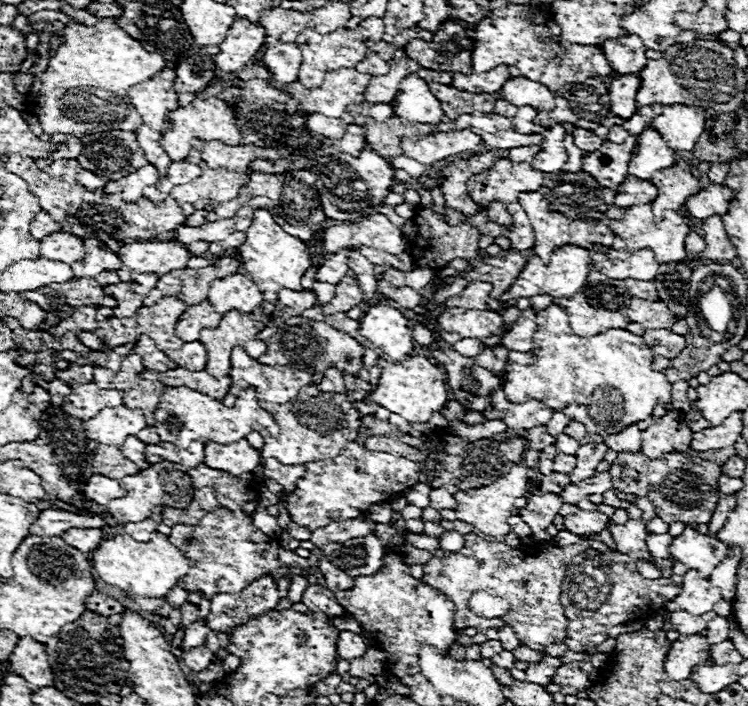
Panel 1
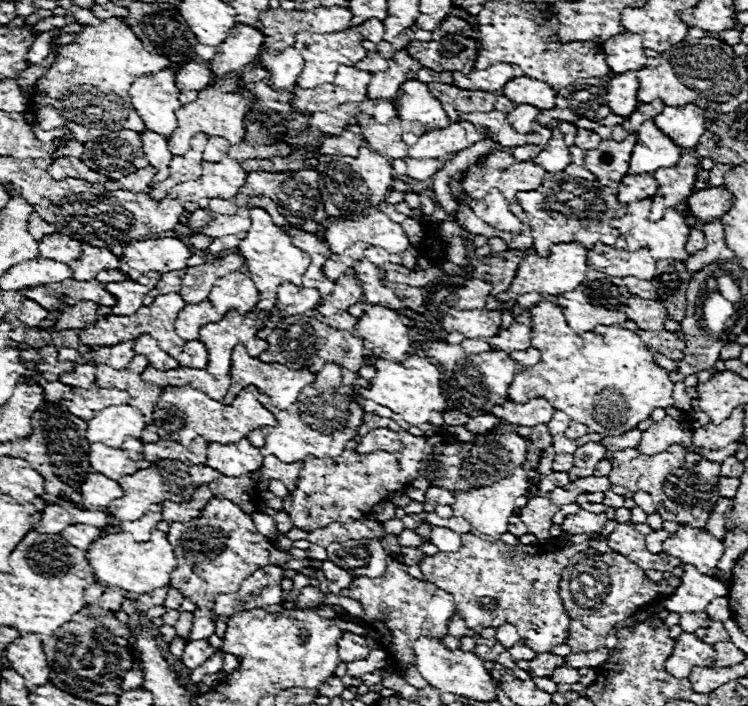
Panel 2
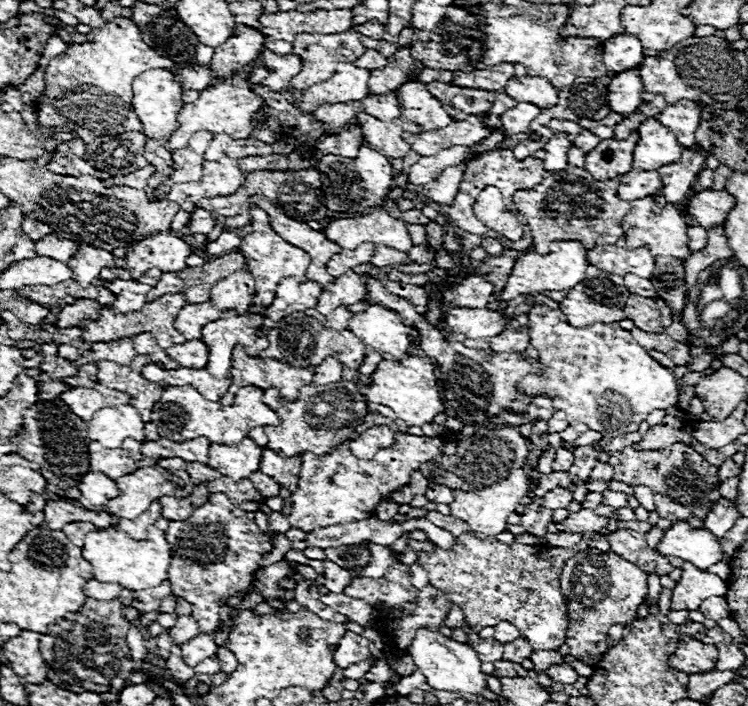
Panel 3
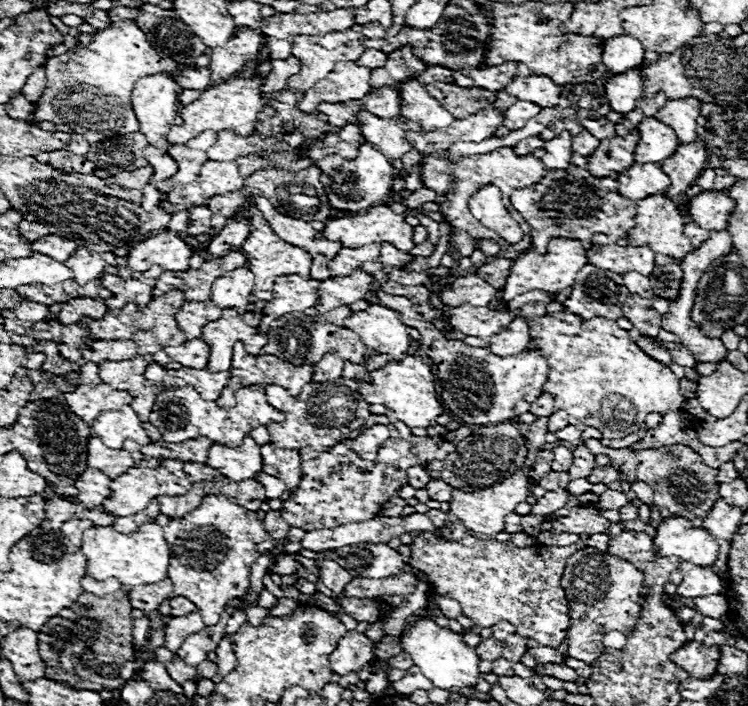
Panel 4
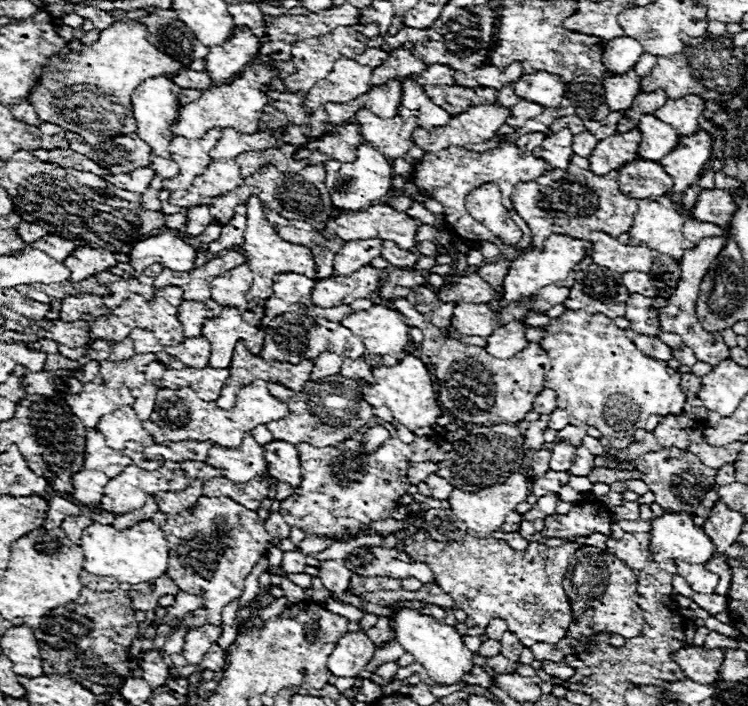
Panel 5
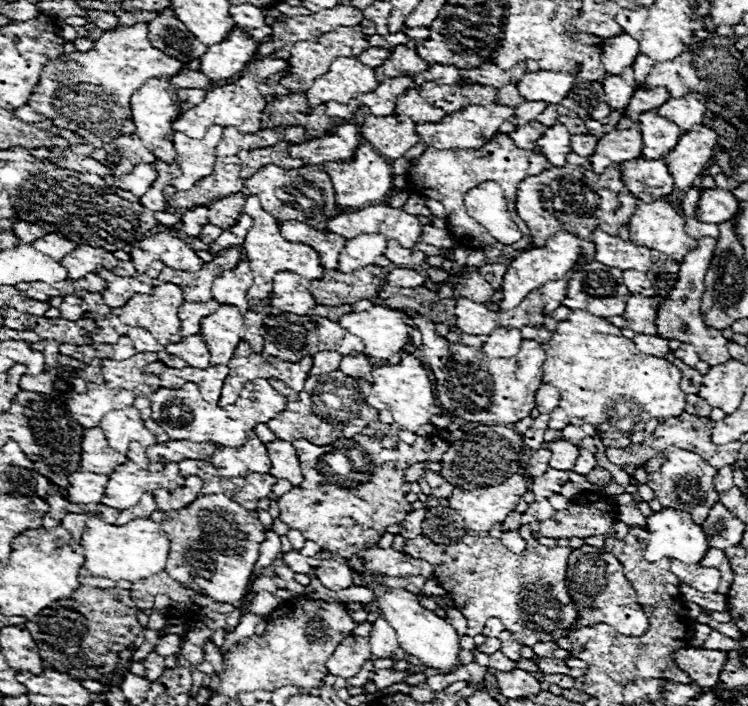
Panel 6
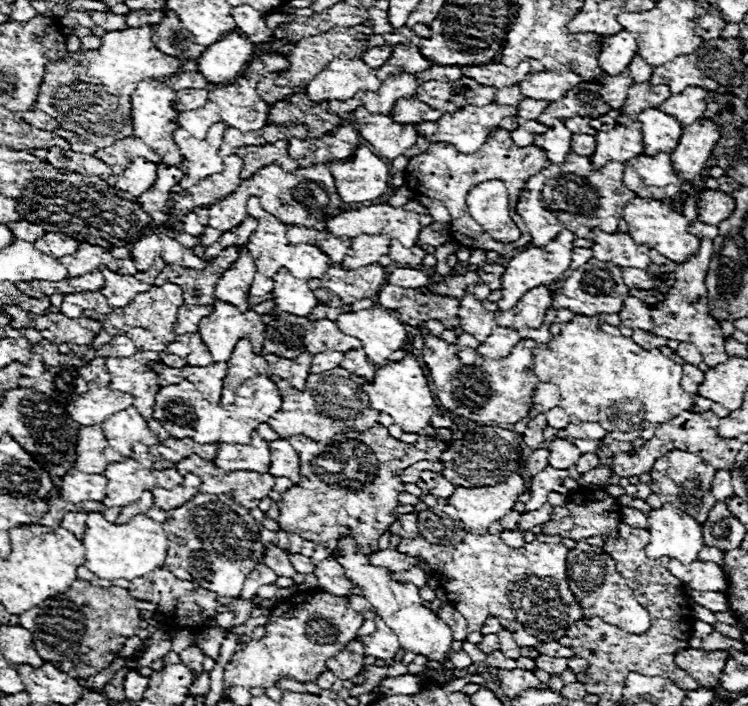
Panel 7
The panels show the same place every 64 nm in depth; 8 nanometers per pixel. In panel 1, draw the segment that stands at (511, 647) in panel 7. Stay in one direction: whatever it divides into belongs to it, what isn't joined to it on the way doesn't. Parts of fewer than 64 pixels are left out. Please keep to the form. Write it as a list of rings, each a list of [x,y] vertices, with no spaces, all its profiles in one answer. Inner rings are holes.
[[[518,646],[514,652],[516,660],[522,660],[522,662],[528,662],[528,664],[538,664],[538,660],[542,660],[542,652],[534,652],[526,646]]]

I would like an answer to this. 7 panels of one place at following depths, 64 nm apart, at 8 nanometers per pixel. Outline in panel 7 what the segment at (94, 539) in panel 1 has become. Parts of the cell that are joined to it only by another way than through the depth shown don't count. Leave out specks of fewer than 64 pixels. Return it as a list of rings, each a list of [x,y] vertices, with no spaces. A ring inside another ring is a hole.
[[[68,512],[68,514],[64,514],[64,518],[62,518],[60,524],[66,530],[72,530],[78,538],[82,538],[84,526],[86,526],[86,512]]]

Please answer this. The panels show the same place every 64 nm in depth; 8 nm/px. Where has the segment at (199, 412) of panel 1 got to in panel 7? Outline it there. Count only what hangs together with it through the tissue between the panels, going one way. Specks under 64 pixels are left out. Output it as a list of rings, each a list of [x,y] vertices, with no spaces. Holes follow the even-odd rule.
[[[268,376],[246,380],[236,390],[236,402],[230,406],[210,404],[202,398],[196,384],[184,380],[178,386],[160,388],[154,398],[154,414],[172,438],[192,438],[200,444],[248,444],[252,432],[260,422],[268,422],[282,408],[282,396]]]

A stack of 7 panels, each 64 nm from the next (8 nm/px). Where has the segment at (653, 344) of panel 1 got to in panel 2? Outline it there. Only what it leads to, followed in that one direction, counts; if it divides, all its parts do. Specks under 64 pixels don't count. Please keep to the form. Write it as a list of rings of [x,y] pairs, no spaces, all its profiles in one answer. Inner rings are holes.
[[[638,330],[636,334],[642,338],[642,342],[650,350],[654,350],[658,354],[664,354],[670,360],[682,358],[682,350],[684,350],[686,344],[674,332],[668,332],[668,330],[662,330],[662,332],[642,332],[642,330]]]

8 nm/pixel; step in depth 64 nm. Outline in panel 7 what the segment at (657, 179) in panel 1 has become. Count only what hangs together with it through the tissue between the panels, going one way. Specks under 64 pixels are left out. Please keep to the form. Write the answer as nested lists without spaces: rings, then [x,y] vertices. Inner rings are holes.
[[[706,118],[684,128],[678,148],[674,148],[674,152],[670,154],[674,170],[684,184],[694,182],[702,174],[704,164],[712,156],[718,138],[720,128]]]

